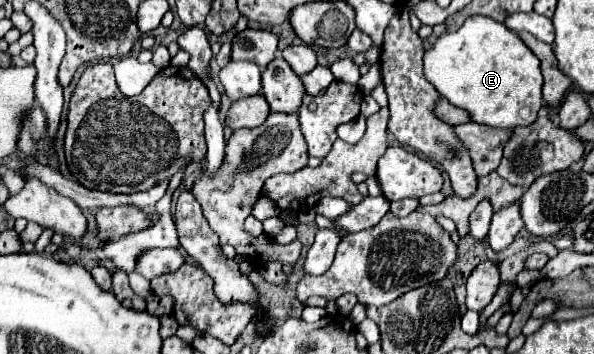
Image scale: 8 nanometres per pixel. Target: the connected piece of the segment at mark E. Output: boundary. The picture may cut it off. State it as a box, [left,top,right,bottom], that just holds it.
[424,16,544,128]

